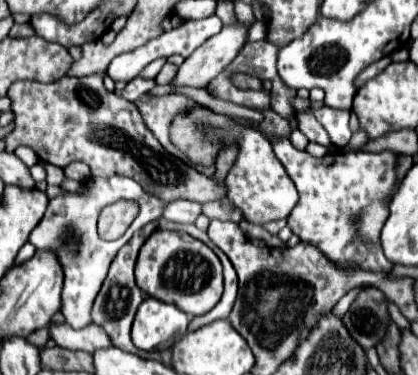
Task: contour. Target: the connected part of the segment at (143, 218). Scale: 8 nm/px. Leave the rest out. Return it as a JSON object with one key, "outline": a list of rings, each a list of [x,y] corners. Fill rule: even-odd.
{"outline":[[[127,176],[93,178],[93,180],[89,180],[89,194],[85,194],[85,196],[81,196],[81,194],[65,194],[65,196],[49,200],[47,212],[45,212],[43,220],[37,224],[37,228],[31,232],[29,242],[39,250],[53,250],[57,254],[61,266],[63,266],[65,286],[63,286],[61,312],[63,312],[63,316],[65,316],[69,326],[85,328],[85,326],[91,324],[93,300],[99,294],[99,290],[101,290],[101,286],[103,286],[103,282],[107,278],[109,264],[117,256],[119,248],[123,244],[127,244],[129,238],[133,236],[133,232],[141,230],[147,222],[159,220],[163,210],[165,210],[165,204],[157,196],[145,192],[141,188],[141,184],[137,184],[133,178],[127,178]],[[121,198],[133,198],[133,202],[137,202],[137,206],[139,206],[139,214],[137,214],[137,218],[133,220],[133,224],[129,226],[129,230],[121,238],[117,238],[113,242],[101,240],[99,234],[97,234],[99,212],[105,206],[109,206],[109,204],[113,204],[113,202],[117,202]]]}

